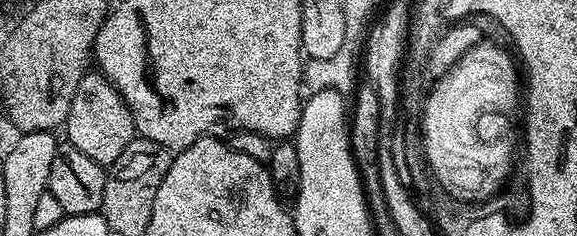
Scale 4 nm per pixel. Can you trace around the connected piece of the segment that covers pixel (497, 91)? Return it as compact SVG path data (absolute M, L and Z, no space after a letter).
M479 42L477 46L464 51L458 59L456 65L462 69L460 75L451 69L428 91L420 116L422 143L437 186L442 186L454 199L472 201L480 195L486 195L487 191L493 191L494 183L505 184L509 180L510 169L515 166L509 156L514 98L511 57L510 51L501 51L494 43Z

